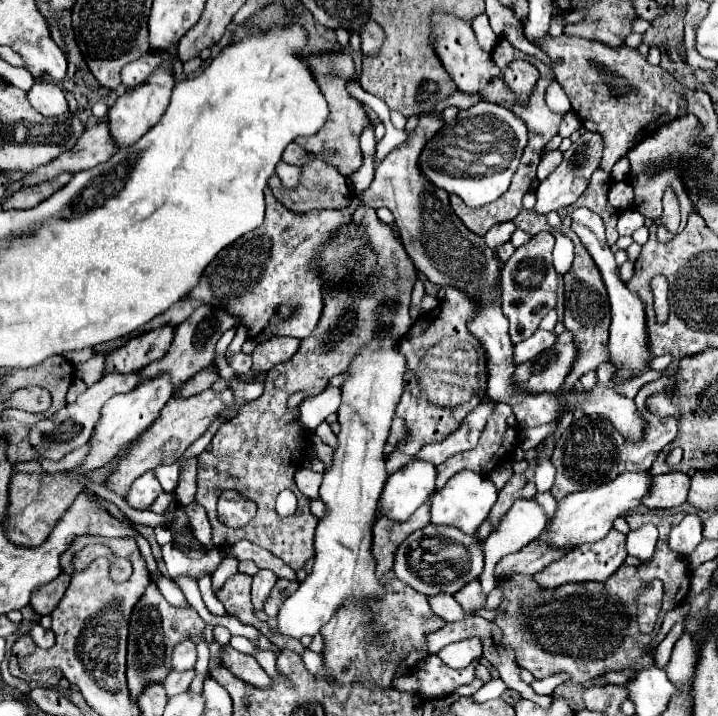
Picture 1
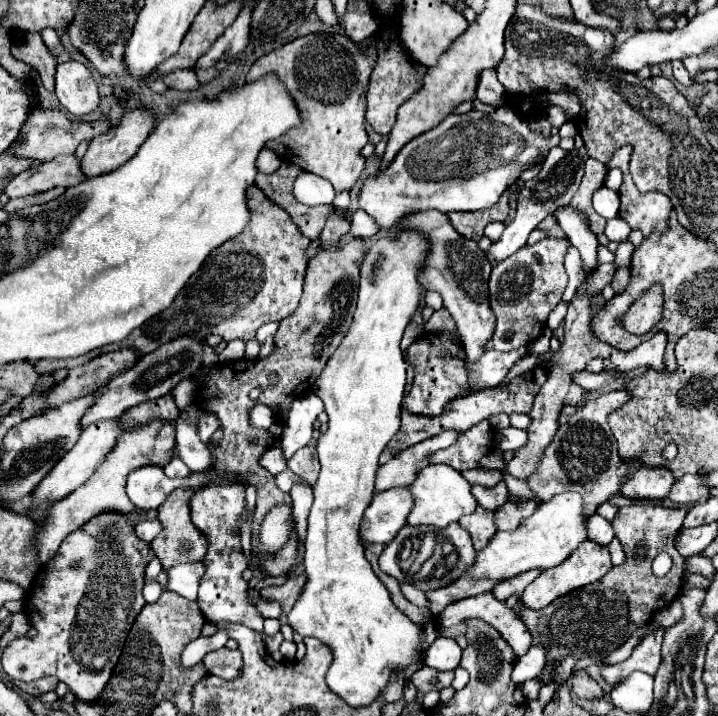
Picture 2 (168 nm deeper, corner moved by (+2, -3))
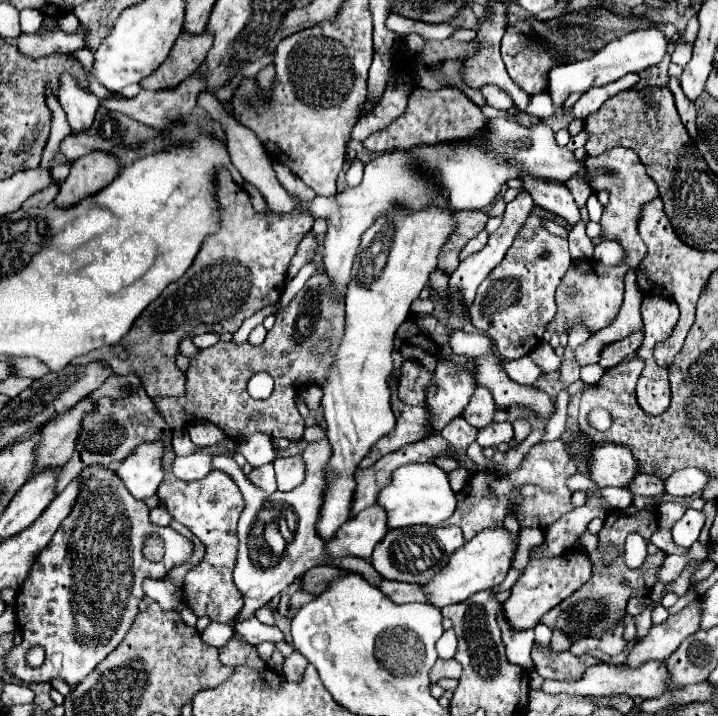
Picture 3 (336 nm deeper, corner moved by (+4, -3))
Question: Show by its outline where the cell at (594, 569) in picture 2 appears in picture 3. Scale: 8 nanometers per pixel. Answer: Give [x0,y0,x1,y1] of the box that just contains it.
[502,550,592,630]

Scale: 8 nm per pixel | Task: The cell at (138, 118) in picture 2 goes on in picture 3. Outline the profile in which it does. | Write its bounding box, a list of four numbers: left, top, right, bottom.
[56,152,120,206]

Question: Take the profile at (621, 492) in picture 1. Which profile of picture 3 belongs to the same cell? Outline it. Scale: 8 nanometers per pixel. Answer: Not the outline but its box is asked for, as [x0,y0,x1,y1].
[424,526,520,608]

